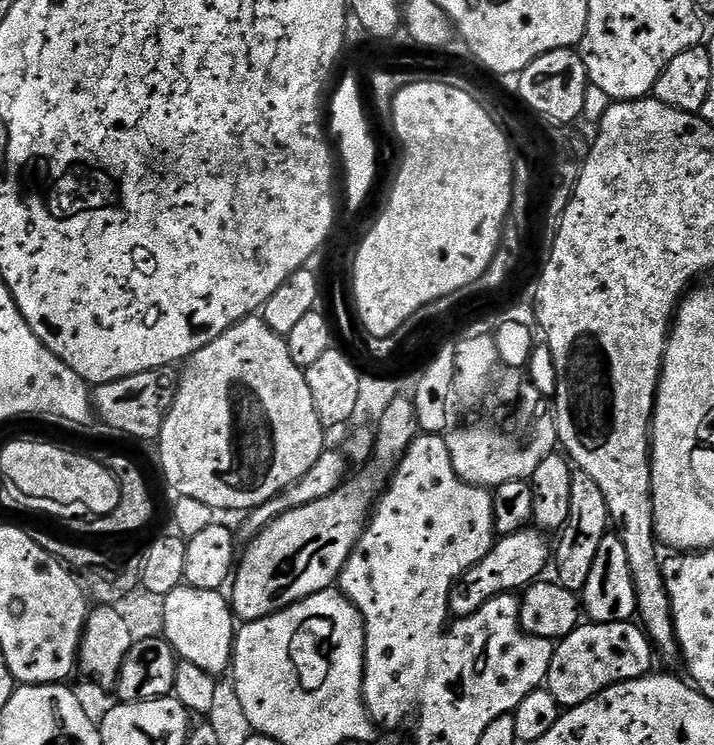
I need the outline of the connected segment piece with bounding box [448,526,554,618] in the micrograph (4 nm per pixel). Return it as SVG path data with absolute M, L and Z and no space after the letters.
M529 526L518 530L509 536L500 536L496 543L493 544L490 554L486 554L486 558L482 558L482 562L478 562L466 575L459 577L451 585L450 595L448 598L448 611L453 617L469 616L478 611L479 608L486 602L490 602L495 596L507 596L509 594L519 593L521 590L533 584L535 580L541 579L545 575L544 572L549 571L550 561L554 556L554 548L550 543L549 537L541 532L535 526Z

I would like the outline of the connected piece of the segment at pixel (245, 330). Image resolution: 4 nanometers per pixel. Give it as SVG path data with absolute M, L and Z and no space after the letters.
M259 315L239 320L230 330L214 338L210 346L202 346L183 368L184 373L181 371L178 376L174 406L166 414L158 441L164 480L176 491L177 497L206 502L217 513L247 514L262 506L262 502L270 502L286 486L294 486L318 462L326 447L326 429L318 418L318 410L314 410L314 398L310 386L306 386L304 369L290 358L287 339L274 334Z

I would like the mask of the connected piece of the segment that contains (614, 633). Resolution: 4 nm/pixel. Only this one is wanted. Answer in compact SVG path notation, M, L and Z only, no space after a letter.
M584 622L553 647L546 687L554 694L561 709L567 710L594 698L610 686L649 675L653 671L652 660L652 641L639 623Z

